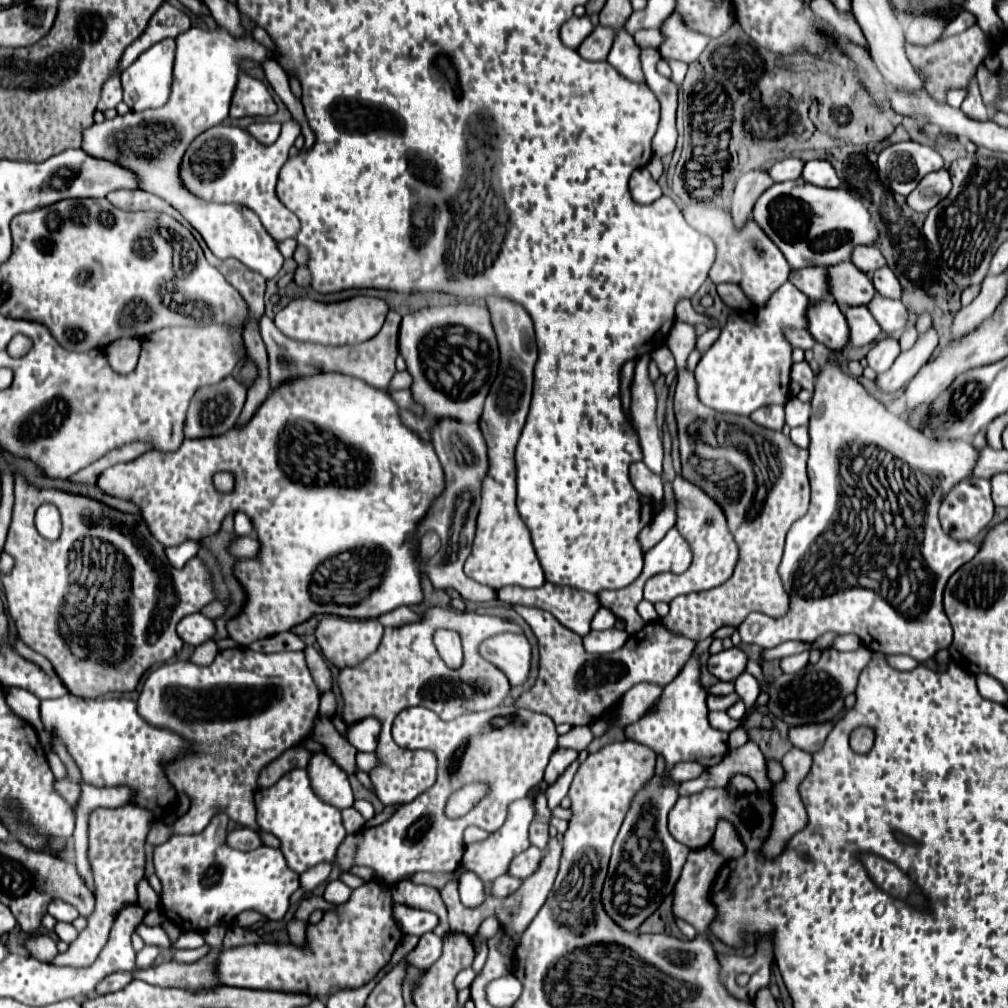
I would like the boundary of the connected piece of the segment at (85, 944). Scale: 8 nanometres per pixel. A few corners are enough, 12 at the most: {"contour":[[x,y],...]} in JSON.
{"contour":[[96,808],[88,860],[96,906],[52,962],[90,966],[120,910],[138,904],[152,814]]}

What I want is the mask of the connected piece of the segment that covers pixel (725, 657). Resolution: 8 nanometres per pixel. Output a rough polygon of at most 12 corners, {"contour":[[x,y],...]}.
{"contour":[[722,650],[708,658],[708,670],[732,682],[746,670],[746,652]]}

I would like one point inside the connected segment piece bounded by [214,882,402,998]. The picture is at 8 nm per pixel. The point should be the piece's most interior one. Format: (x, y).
(347, 947)

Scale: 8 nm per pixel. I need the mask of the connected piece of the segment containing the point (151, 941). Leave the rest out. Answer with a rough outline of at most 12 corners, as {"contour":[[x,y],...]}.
{"contour":[[140,924],[136,932],[148,946],[172,948],[162,926]]}

